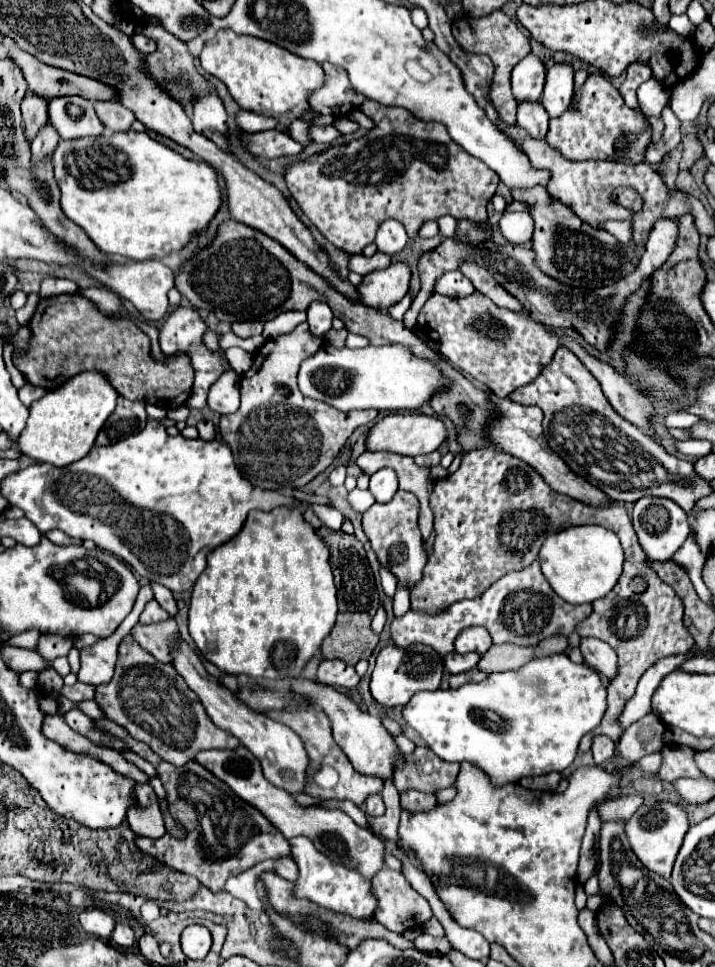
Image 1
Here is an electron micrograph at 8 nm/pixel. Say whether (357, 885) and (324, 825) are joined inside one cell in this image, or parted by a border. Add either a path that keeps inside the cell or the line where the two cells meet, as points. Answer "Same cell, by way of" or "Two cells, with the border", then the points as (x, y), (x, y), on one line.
Two cells, with the border (299, 836), (309, 838), (315, 845), (315, 848), (319, 852), (326, 854), (331, 862), (343, 863), (347, 868), (360, 872), (367, 880), (371, 881)

